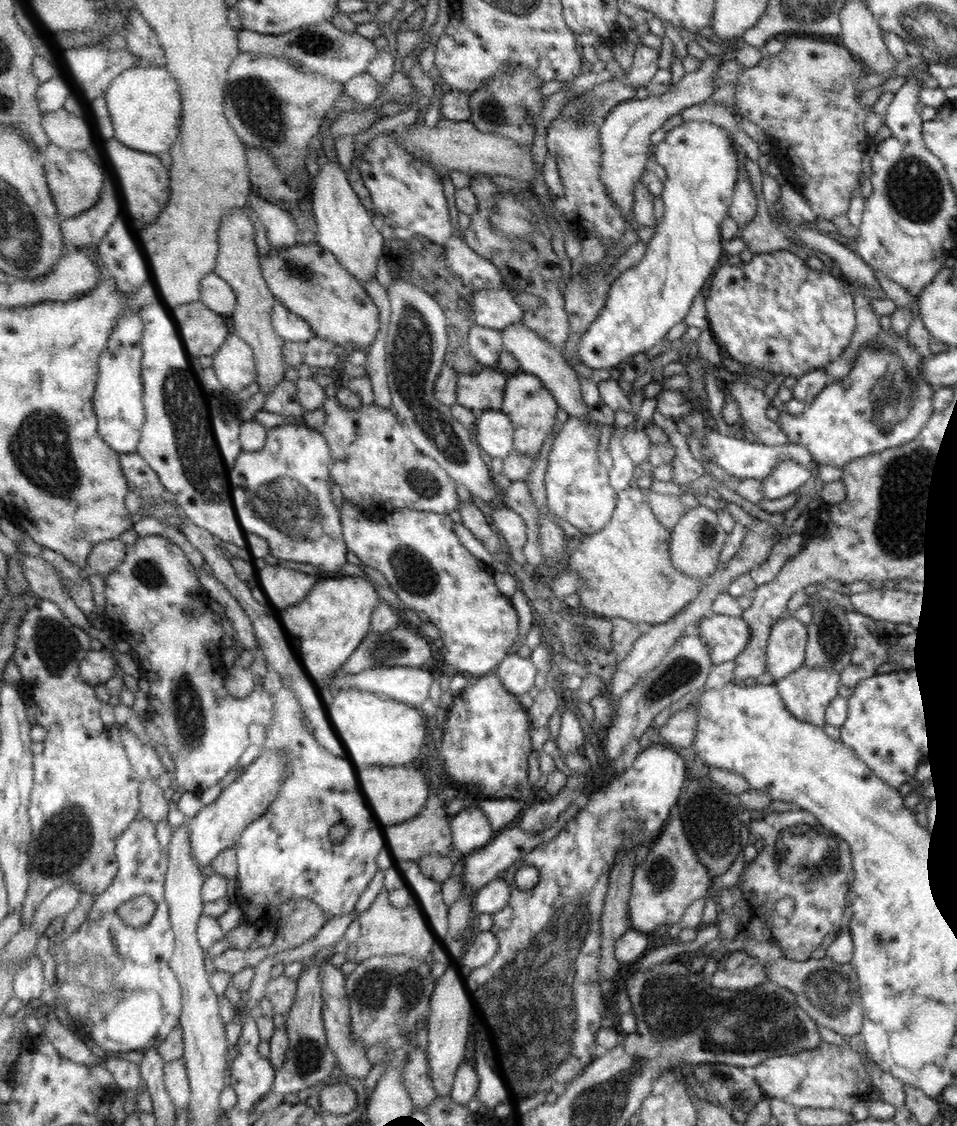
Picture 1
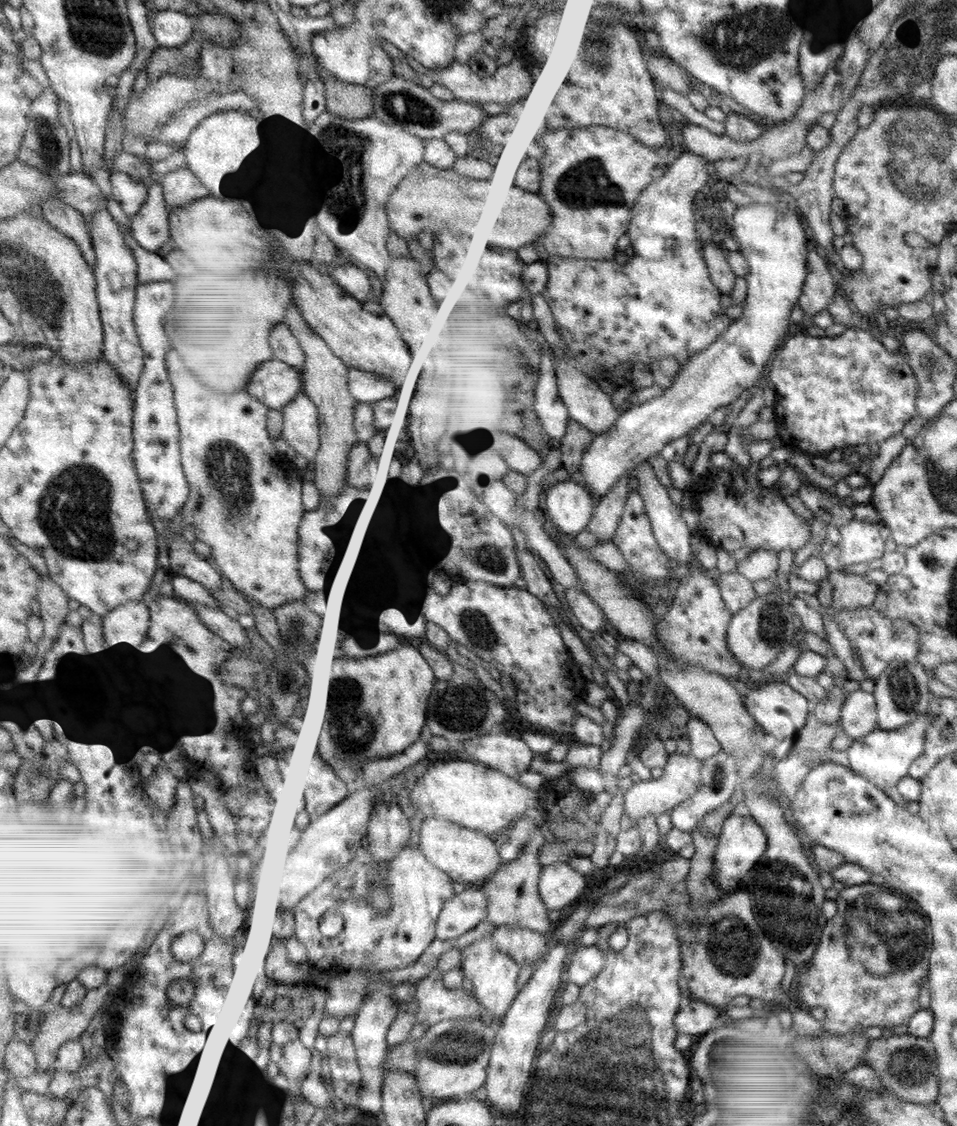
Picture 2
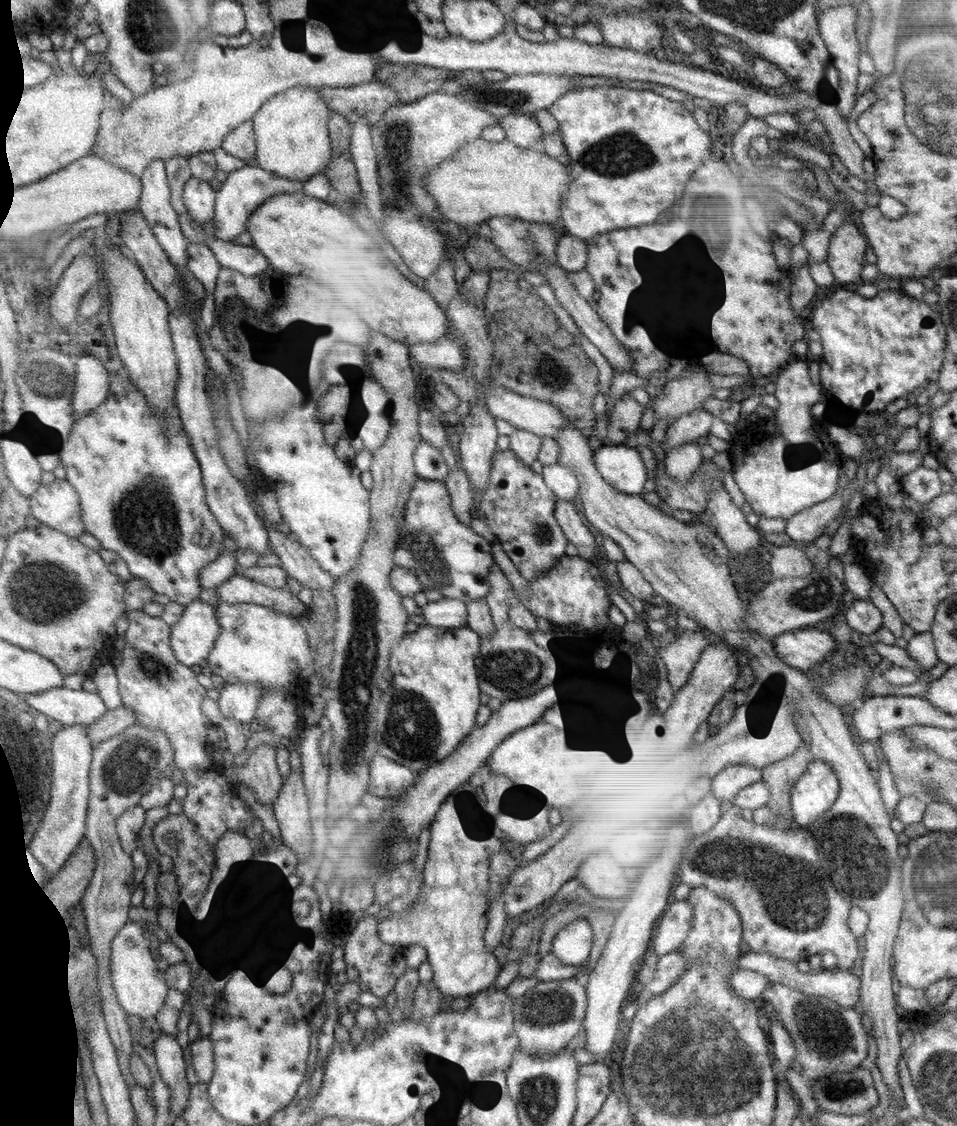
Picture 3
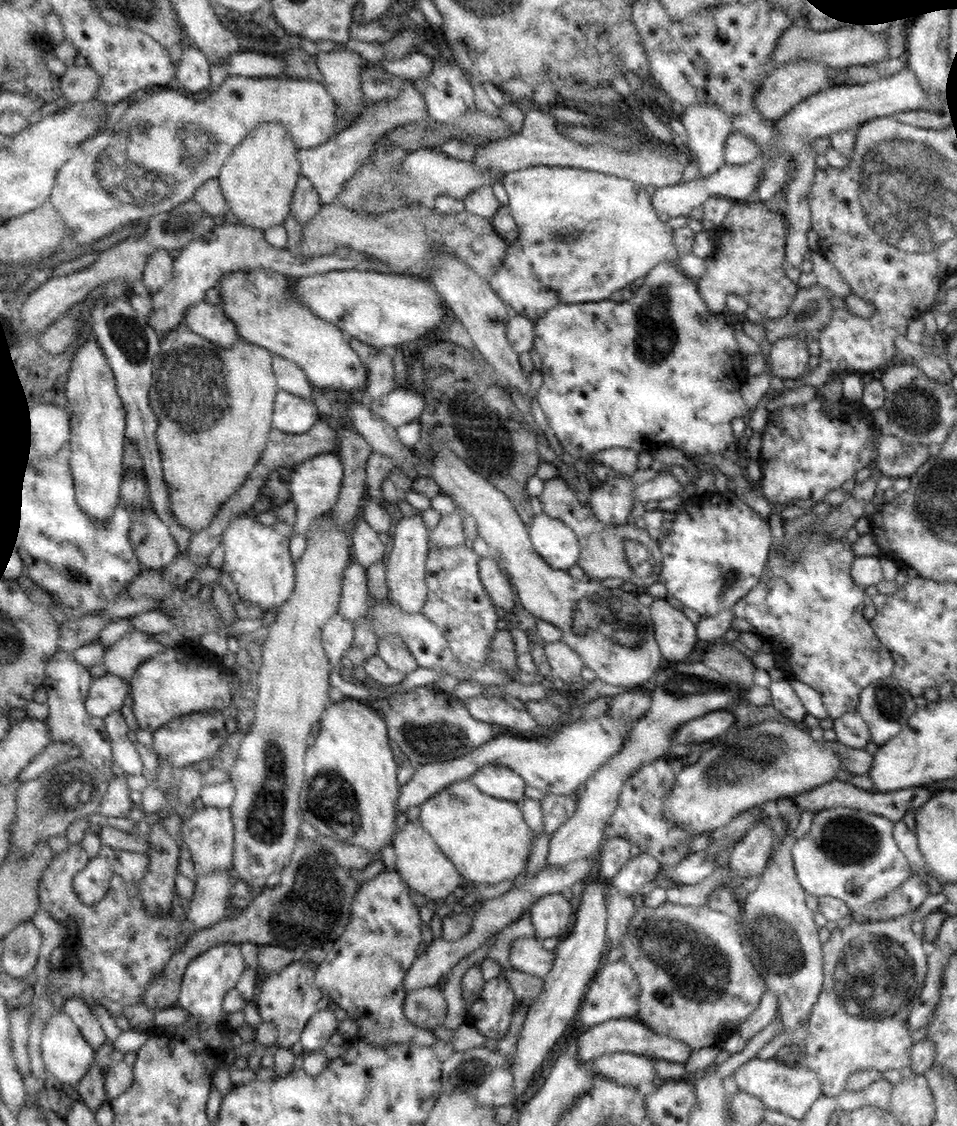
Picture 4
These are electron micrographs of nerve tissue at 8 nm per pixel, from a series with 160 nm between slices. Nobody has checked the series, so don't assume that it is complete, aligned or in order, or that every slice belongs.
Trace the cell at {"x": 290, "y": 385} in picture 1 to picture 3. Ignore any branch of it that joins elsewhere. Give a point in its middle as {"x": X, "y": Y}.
{"x": 429, "y": 465}

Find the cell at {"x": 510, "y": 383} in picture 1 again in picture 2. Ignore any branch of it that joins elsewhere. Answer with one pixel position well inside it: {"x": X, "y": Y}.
{"x": 771, "y": 238}

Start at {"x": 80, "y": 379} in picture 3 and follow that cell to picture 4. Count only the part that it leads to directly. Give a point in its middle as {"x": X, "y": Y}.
{"x": 50, "y": 425}

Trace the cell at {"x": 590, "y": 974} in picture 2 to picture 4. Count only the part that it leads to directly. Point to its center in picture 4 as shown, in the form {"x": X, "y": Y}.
{"x": 614, "y": 994}

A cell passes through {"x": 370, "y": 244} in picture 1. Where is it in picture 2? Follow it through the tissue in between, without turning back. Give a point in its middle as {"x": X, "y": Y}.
{"x": 406, "y": 298}

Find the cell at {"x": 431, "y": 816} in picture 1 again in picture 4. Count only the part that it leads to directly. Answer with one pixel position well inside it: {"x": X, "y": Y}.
{"x": 526, "y": 955}

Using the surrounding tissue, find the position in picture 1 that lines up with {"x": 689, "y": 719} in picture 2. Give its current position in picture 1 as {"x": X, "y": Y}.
{"x": 611, "y": 647}

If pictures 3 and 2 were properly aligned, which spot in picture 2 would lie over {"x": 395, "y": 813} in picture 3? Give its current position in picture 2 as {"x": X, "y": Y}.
{"x": 326, "y": 837}

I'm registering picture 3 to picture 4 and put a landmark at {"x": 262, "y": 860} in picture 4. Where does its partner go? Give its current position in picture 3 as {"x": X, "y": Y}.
{"x": 342, "y": 802}

